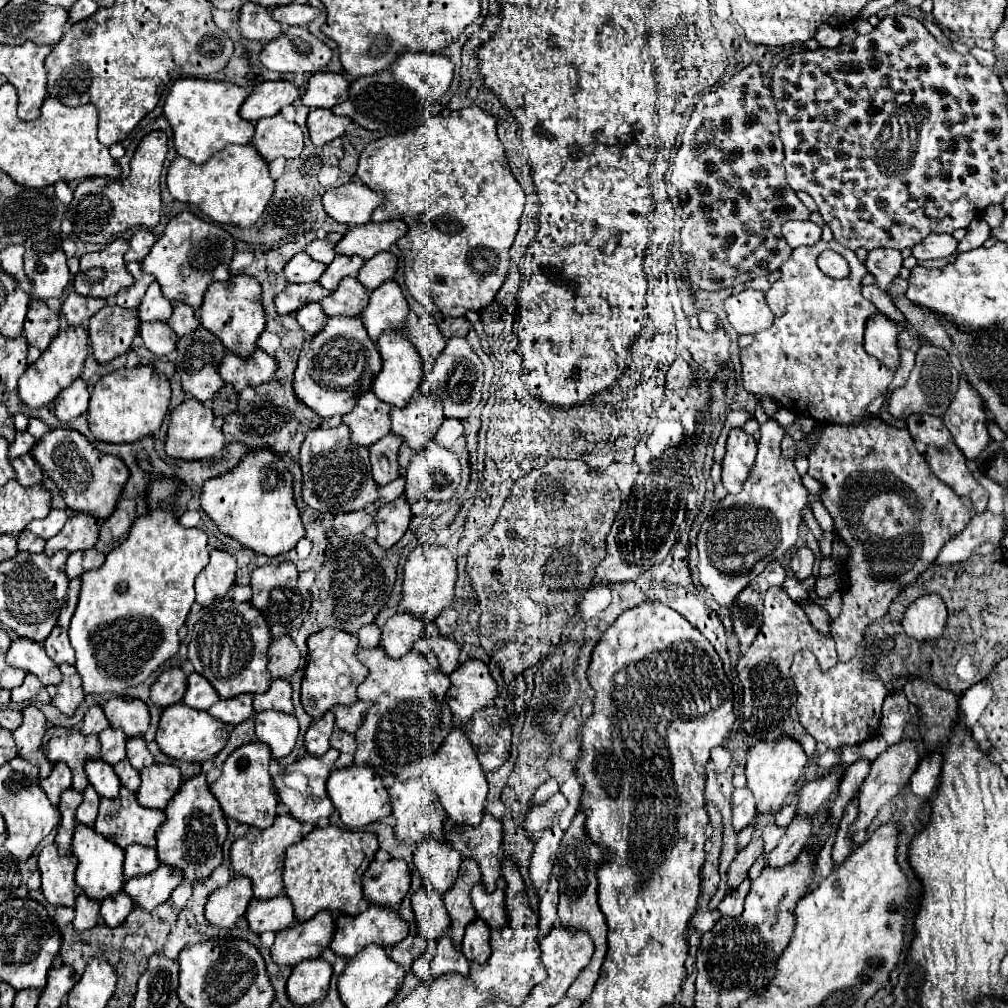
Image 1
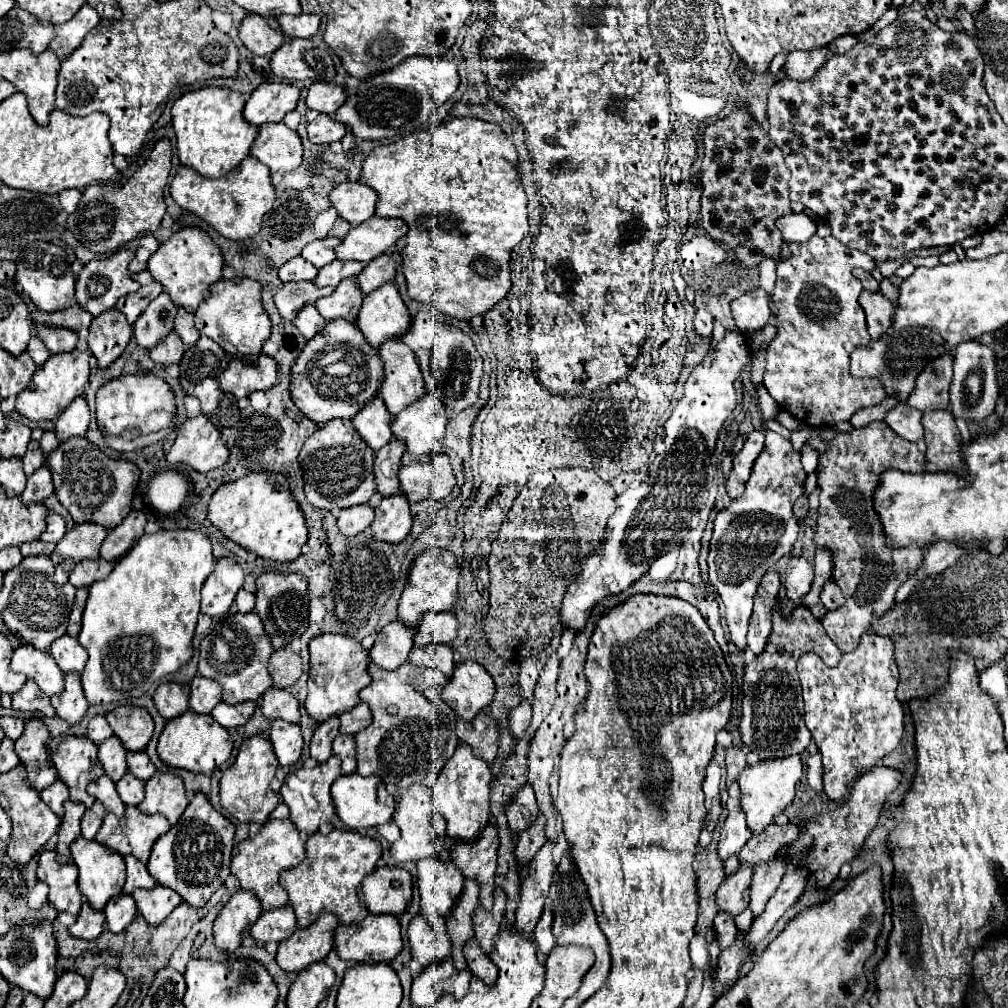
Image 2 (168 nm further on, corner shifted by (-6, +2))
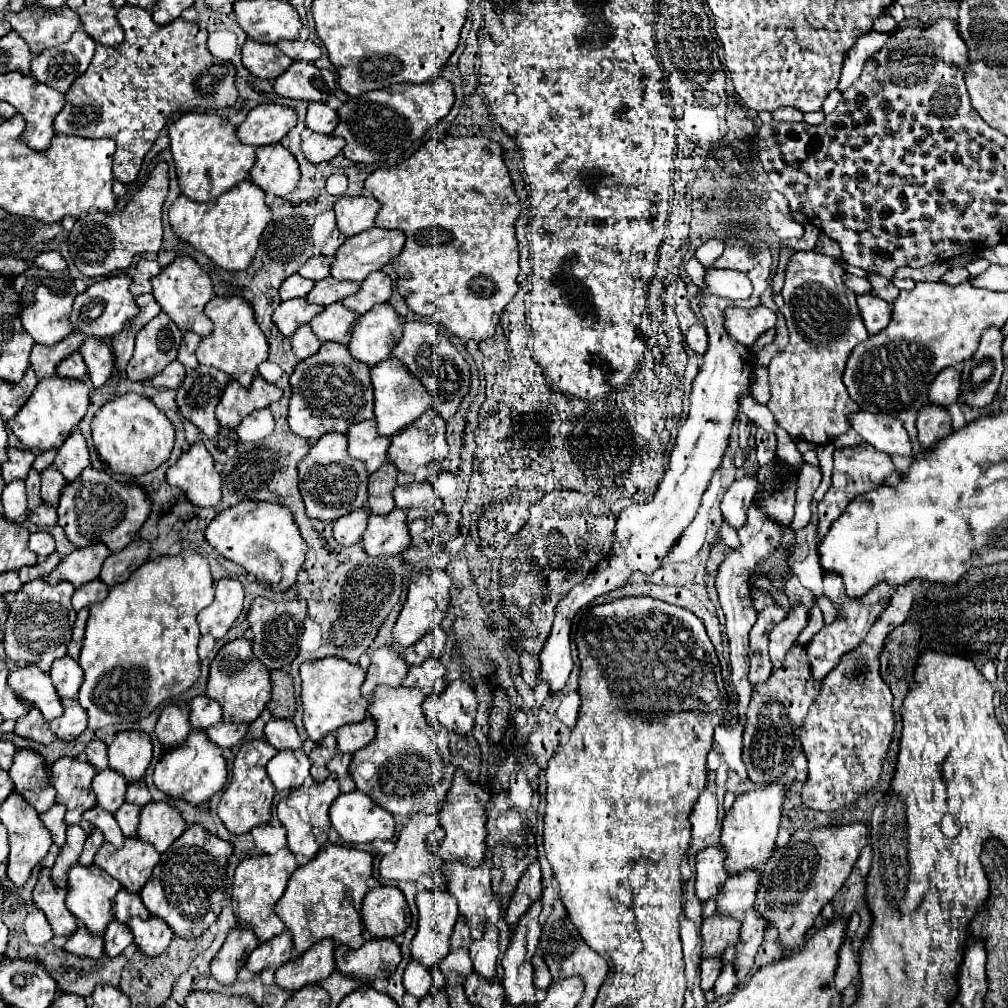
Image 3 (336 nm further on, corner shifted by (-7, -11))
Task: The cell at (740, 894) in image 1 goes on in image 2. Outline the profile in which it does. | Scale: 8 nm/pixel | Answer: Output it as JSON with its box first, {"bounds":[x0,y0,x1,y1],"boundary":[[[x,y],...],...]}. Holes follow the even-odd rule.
{"bounds":[713,911,737,949],"boundary":[[[723,911],[717,913],[717,917],[713,919],[713,931],[715,931],[715,939],[719,943],[719,949],[731,947],[733,941],[737,939],[735,919],[729,913],[723,913]]]}

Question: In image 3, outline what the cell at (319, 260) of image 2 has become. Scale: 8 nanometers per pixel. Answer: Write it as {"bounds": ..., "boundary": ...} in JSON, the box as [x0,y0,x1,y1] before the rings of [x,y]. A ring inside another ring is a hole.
{"bounds":[300,256,334,282],"boundary":[[[312,256],[302,268],[300,268],[300,274],[304,278],[310,278],[314,282],[330,276],[330,268],[332,268],[332,262],[334,262],[334,256]]]}

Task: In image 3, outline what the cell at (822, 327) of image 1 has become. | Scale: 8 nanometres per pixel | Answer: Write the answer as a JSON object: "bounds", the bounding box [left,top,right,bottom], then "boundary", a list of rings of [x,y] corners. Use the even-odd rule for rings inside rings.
{"bounds":[766,250,868,444],"boundary":[[[814,250],[792,254],[786,266],[782,288],[786,304],[780,312],[786,318],[790,342],[768,366],[772,396],[766,406],[776,416],[778,424],[796,440],[814,444],[834,442],[850,430],[848,416],[862,410],[842,384],[846,358],[868,338],[856,294],[842,282],[844,272],[838,258]]]}

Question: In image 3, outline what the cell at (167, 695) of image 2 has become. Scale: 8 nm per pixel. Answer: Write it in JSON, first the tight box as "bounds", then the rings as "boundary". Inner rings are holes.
{"bounds":[156,704,190,748],"boundary":[[[168,704],[162,708],[158,724],[156,724],[156,736],[166,748],[174,748],[186,740],[190,732],[188,722],[188,708]]]}

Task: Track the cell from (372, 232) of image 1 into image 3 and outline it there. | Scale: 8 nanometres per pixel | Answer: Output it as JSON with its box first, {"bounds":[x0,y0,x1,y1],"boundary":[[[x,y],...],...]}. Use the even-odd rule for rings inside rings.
{"bounds":[332,228,404,282],"boundary":[[[368,228],[338,248],[332,264],[332,276],[338,280],[362,282],[370,272],[380,270],[392,258],[400,254],[404,246],[404,234],[400,230]]]}

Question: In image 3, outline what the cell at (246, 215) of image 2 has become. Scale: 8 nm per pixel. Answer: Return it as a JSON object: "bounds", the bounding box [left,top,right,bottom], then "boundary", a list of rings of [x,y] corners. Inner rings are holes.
{"bounds":[168,180,272,270],"boundary":[[[250,180],[240,182],[212,202],[198,204],[180,194],[168,210],[170,224],[184,242],[204,252],[216,266],[226,270],[244,270],[252,262],[260,236],[272,218],[272,210],[264,202],[264,196],[264,190],[258,190]]]}

